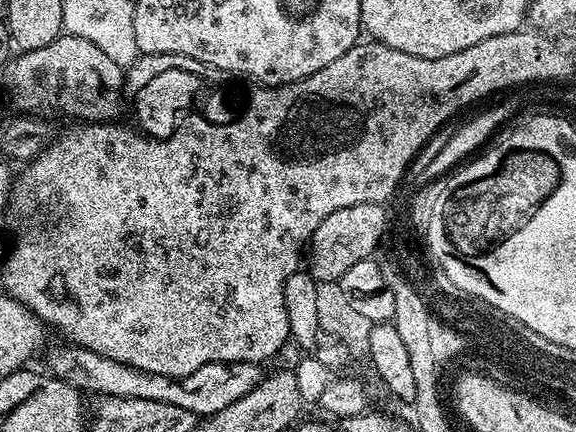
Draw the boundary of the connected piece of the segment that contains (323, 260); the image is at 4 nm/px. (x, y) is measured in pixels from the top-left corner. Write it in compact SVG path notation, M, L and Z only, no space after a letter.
M362 204L345 206L345 210L333 210L321 226L311 235L309 273L319 284L333 283L341 279L346 272L353 270L354 264L374 257L375 241L382 231L382 226L389 222L386 207L383 204Z

